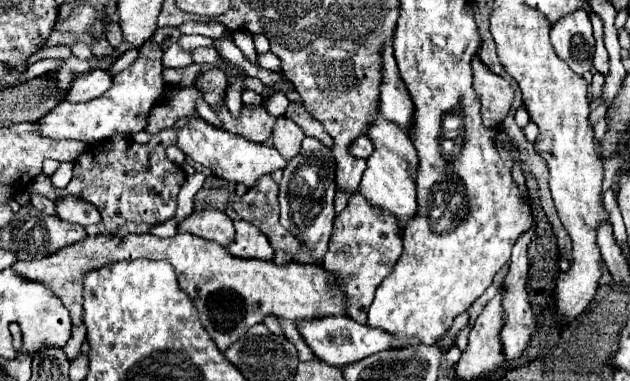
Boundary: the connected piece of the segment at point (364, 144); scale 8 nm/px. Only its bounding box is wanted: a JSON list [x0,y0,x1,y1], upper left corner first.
[350,136,374,158]

